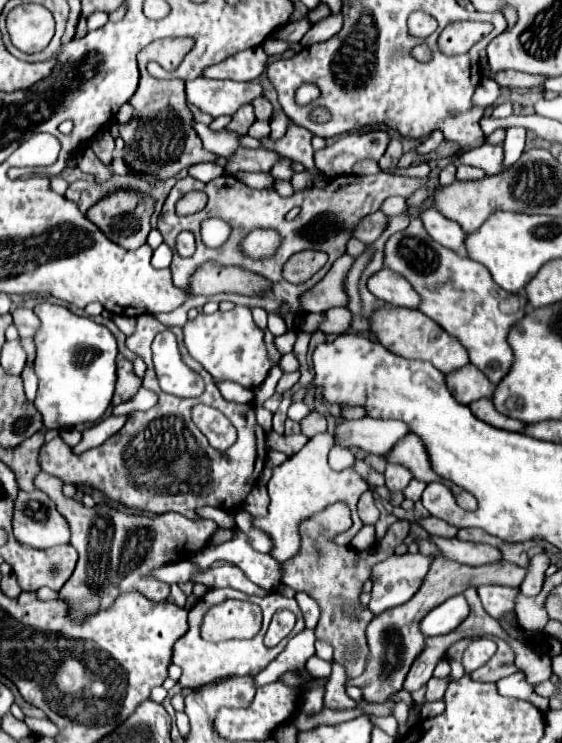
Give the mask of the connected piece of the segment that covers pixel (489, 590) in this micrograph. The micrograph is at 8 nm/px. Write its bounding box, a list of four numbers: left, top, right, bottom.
[477,585,519,619]

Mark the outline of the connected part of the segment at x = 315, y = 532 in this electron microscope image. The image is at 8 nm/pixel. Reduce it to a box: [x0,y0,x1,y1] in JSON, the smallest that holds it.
[281,505,409,679]

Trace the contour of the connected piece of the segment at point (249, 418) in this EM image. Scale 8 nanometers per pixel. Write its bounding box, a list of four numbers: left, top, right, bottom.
[39,315,259,517]

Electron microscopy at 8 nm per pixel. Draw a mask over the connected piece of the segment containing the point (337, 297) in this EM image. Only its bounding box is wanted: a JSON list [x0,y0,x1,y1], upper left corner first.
[303,255,353,313]

